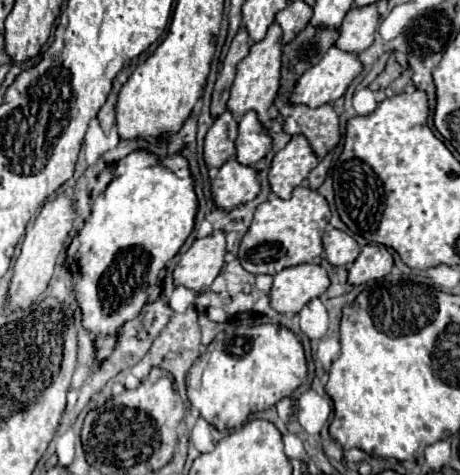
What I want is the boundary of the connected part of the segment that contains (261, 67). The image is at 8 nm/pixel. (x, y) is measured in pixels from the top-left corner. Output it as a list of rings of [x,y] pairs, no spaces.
[[[274,22],[268,28],[266,38],[256,42],[250,48],[250,54],[238,64],[238,74],[236,74],[232,94],[228,100],[228,110],[234,114],[236,120],[240,120],[250,110],[254,110],[258,114],[260,122],[264,122],[268,118],[268,108],[272,106],[272,102],[278,94],[278,88],[280,88],[280,56],[282,56],[282,30]]]

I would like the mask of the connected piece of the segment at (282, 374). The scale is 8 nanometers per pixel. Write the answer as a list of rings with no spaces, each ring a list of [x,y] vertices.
[[[236,326],[220,332],[186,376],[190,404],[220,432],[240,428],[250,414],[276,406],[306,380],[306,358],[300,340],[284,326]]]

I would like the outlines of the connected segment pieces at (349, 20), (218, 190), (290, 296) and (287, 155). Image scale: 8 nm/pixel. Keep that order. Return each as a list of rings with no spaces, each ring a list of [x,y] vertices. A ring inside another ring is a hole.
[[[376,4],[366,8],[352,8],[340,26],[340,36],[336,40],[336,46],[350,54],[364,52],[374,42],[378,18],[380,16],[376,12]]]
[[[230,158],[220,166],[216,178],[212,180],[212,200],[216,208],[230,212],[240,204],[254,200],[260,192],[256,180],[256,170],[238,164],[236,158]]]
[[[320,264],[284,268],[274,276],[270,304],[280,314],[298,314],[312,298],[326,292],[330,280]]]
[[[294,136],[280,152],[276,152],[268,182],[276,196],[288,200],[292,190],[300,186],[306,176],[316,168],[318,158],[304,136]]]

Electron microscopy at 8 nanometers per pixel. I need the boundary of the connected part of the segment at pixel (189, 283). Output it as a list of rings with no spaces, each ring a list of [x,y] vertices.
[[[224,232],[196,240],[174,268],[174,284],[190,288],[198,294],[206,292],[220,274],[226,256]]]

